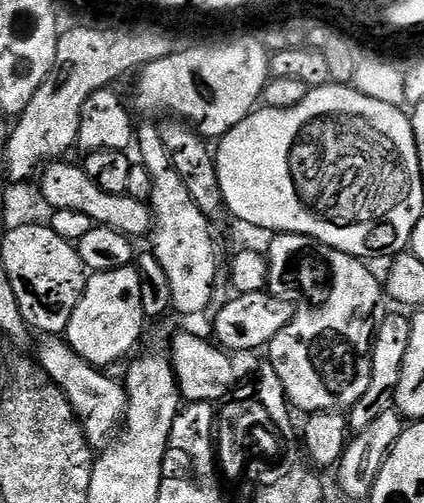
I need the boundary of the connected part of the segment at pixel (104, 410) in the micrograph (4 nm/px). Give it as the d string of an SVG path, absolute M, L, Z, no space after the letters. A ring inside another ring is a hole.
M41 334L38 337L37 354L35 358L50 383L58 386L70 402L74 416L81 423L82 432L89 445L101 448L110 441L111 435L122 425L125 417L125 387L120 381L108 378L108 373L102 372L98 367L90 366L82 360L64 337L55 334ZM113 430L113 431L112 431ZM110 433L110 434L109 434Z

